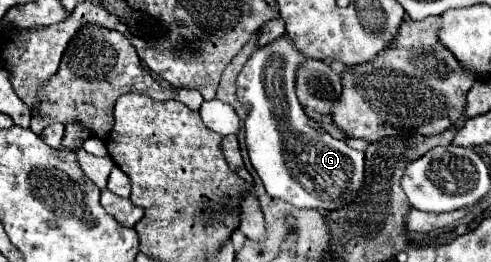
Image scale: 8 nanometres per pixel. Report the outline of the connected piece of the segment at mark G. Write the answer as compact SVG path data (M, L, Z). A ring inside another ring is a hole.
M288 36L258 48L242 68L238 84L238 100L248 104L246 146L254 170L262 178L272 198L282 198L298 208L336 210L344 206L344 198L356 194L364 182L364 152L346 146L308 118L294 92L294 76L304 60Z

